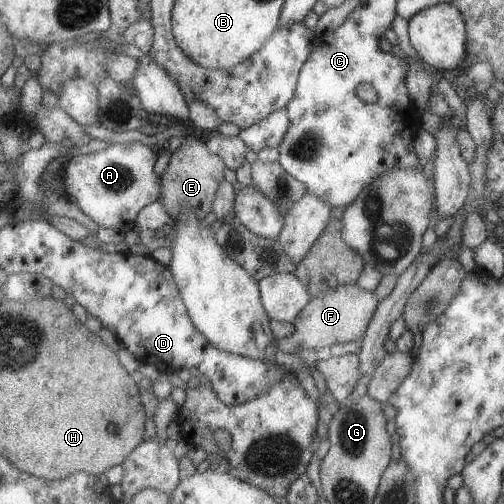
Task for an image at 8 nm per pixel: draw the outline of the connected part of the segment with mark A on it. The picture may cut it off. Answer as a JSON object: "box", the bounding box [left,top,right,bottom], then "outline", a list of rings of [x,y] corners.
{"box":[64,143,161,233],"outline":[[[112,143],[106,149],[90,154],[78,154],[77,151],[64,159],[64,197],[75,202],[84,214],[90,216],[99,228],[113,228],[120,233],[126,233],[136,228],[138,213],[146,205],[158,201],[161,194],[161,176],[155,171],[157,161],[156,152],[146,143]]]}

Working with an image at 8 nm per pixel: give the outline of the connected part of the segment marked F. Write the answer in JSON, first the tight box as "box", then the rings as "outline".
{"box":[277,284,379,354],"outline":[[[357,284],[324,289],[312,296],[294,319],[294,332],[290,336],[277,339],[277,347],[282,352],[292,354],[301,350],[329,348],[339,342],[360,342],[379,302],[373,292],[365,291]]]}

